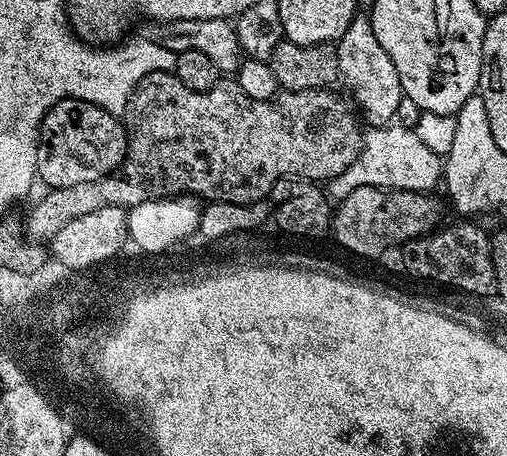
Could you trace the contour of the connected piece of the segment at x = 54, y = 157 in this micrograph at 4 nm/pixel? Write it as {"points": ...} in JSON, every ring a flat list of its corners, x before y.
{"points":[[64,98,48,109,40,125,40,143,36,149,38,156,36,173,39,181,45,182,45,187,54,190,70,188,70,184,86,184,90,180,104,178,117,170,124,162,127,147,128,131,125,130,123,121,117,115,106,112,100,106,90,104,86,100]]}

